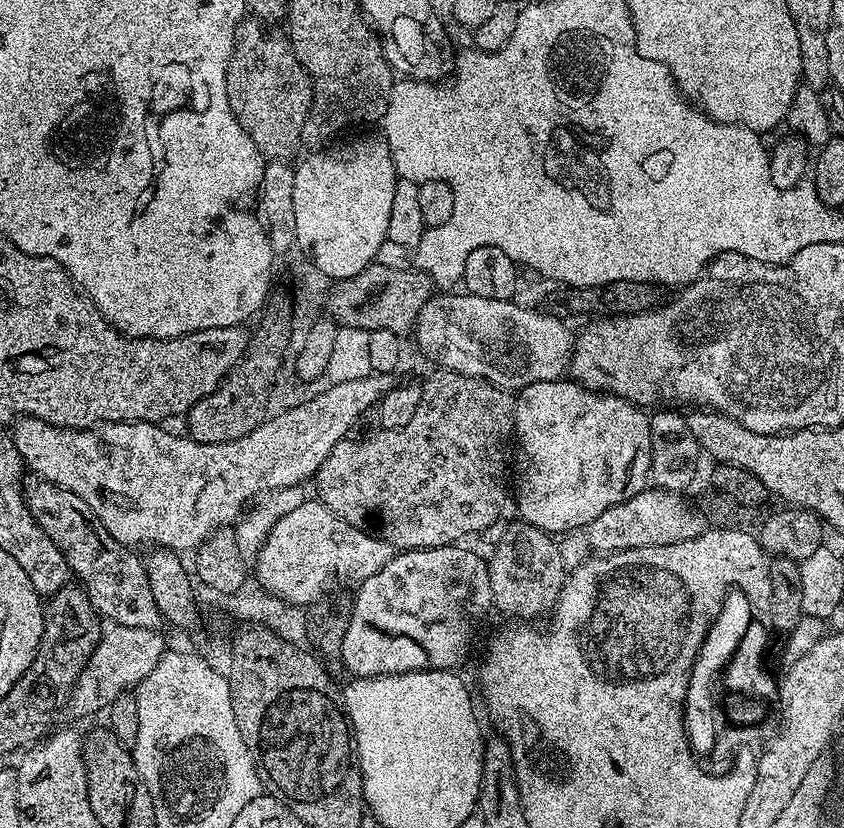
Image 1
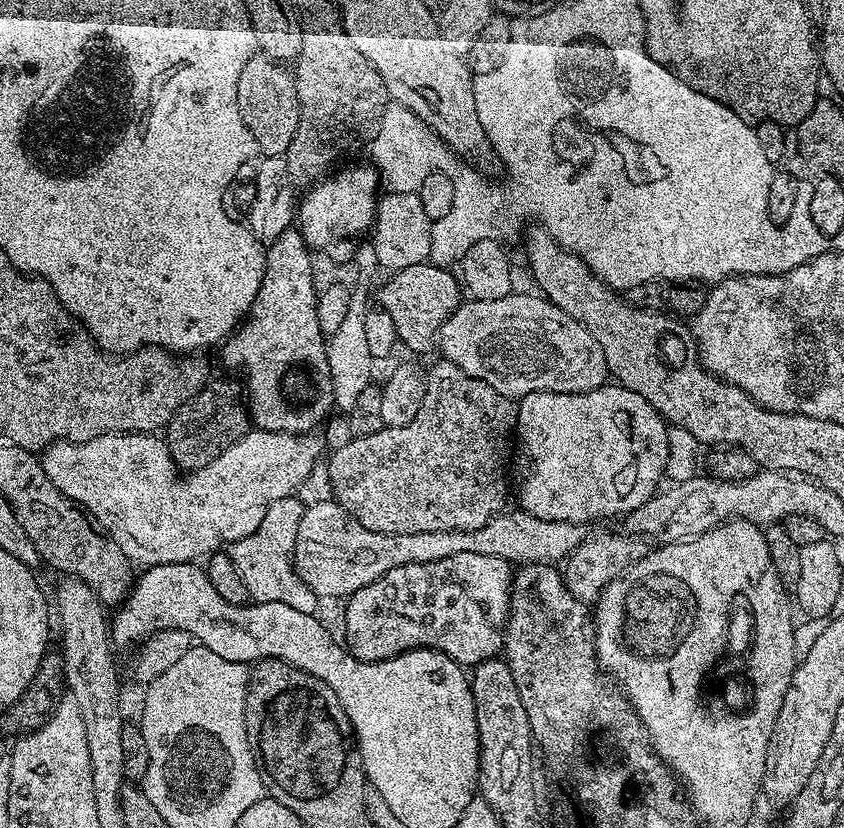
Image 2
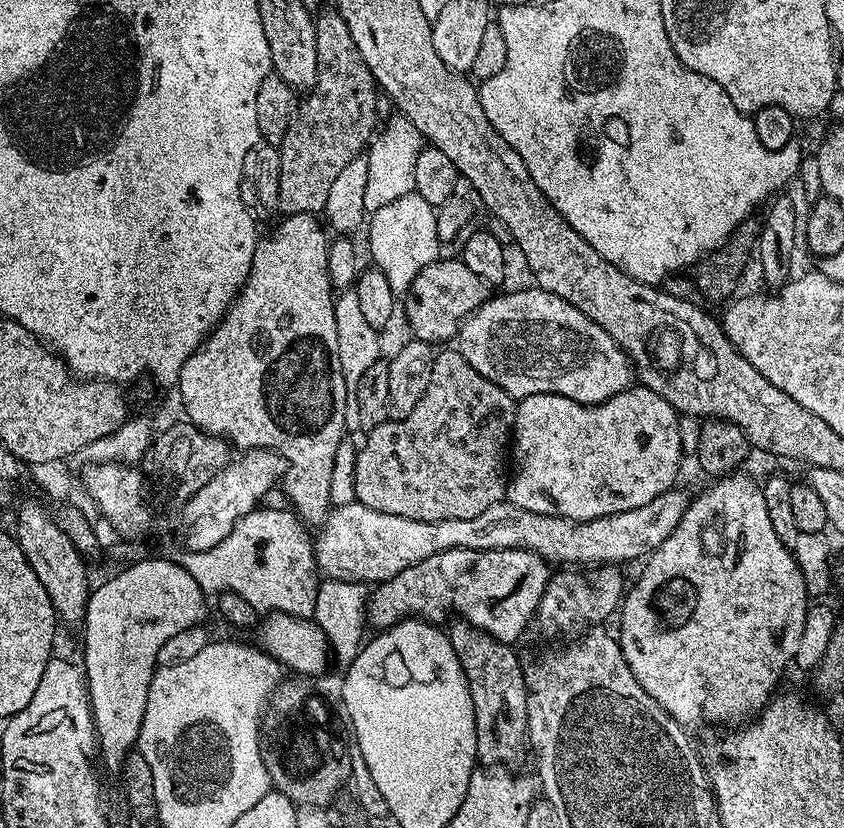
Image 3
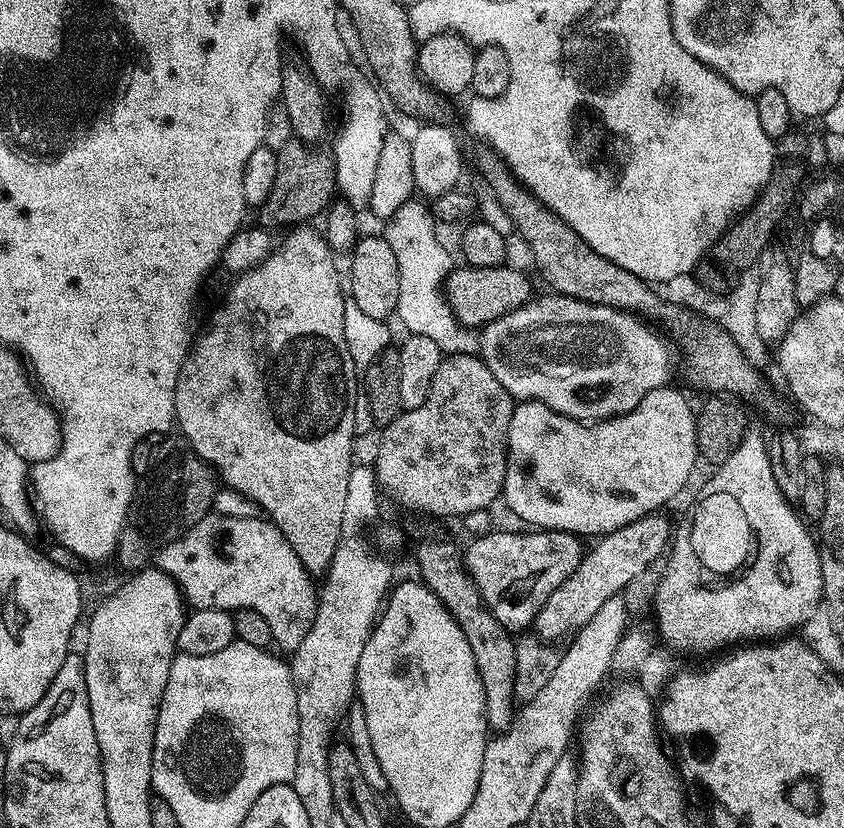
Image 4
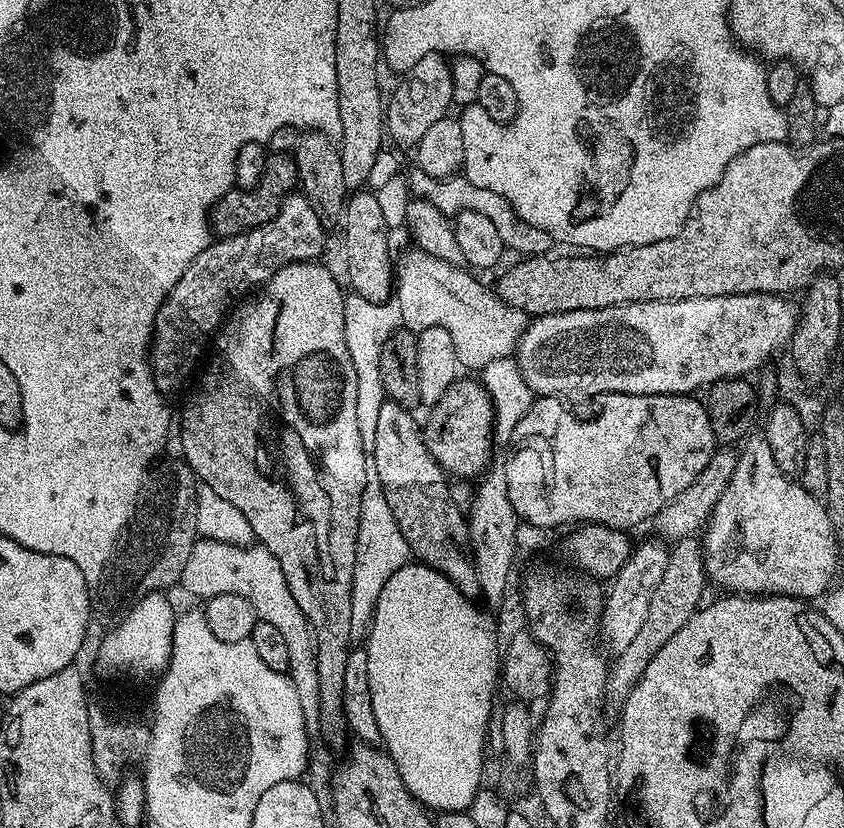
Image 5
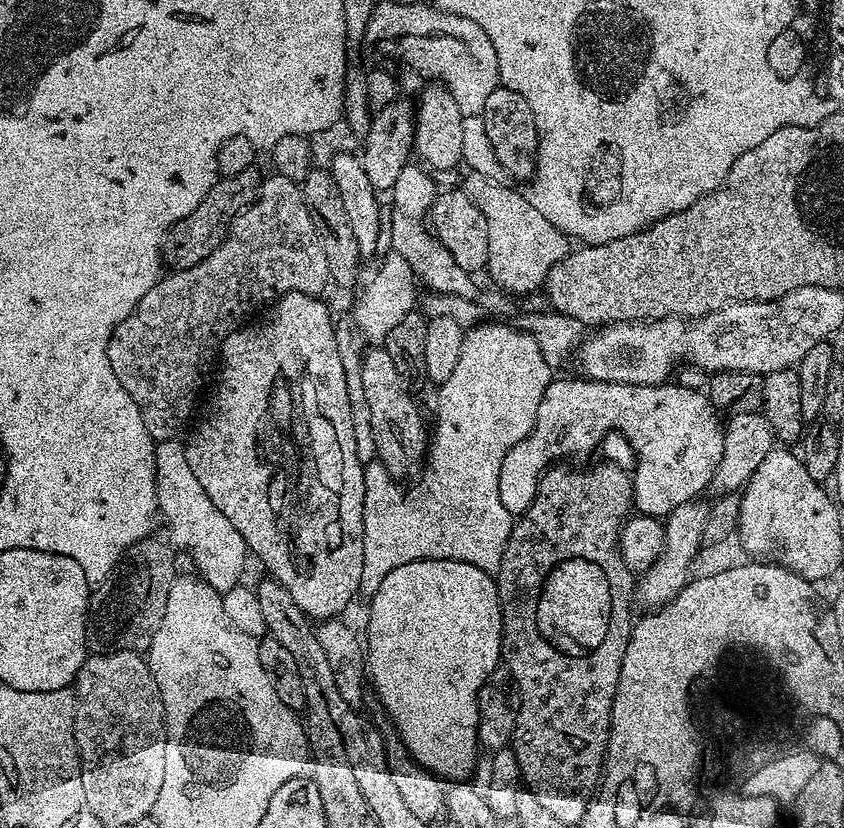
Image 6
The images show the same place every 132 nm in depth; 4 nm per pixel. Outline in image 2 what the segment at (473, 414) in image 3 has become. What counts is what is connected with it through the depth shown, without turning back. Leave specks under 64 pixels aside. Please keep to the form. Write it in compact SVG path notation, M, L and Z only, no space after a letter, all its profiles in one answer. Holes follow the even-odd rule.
M440 358L431 369L426 372L426 390L422 398L422 406L418 406L418 414L414 414L411 422L406 426L394 426L378 430L378 434L366 434L345 439L345 444L328 460L328 480L332 483L331 495L337 504L341 504L351 516L362 526L382 534L426 534L432 530L478 530L478 526L486 526L490 518L499 516L505 511L508 500L508 447L514 444L514 429L516 426L516 409L513 397L504 396L494 386L486 386L478 378L466 374L450 361Z

